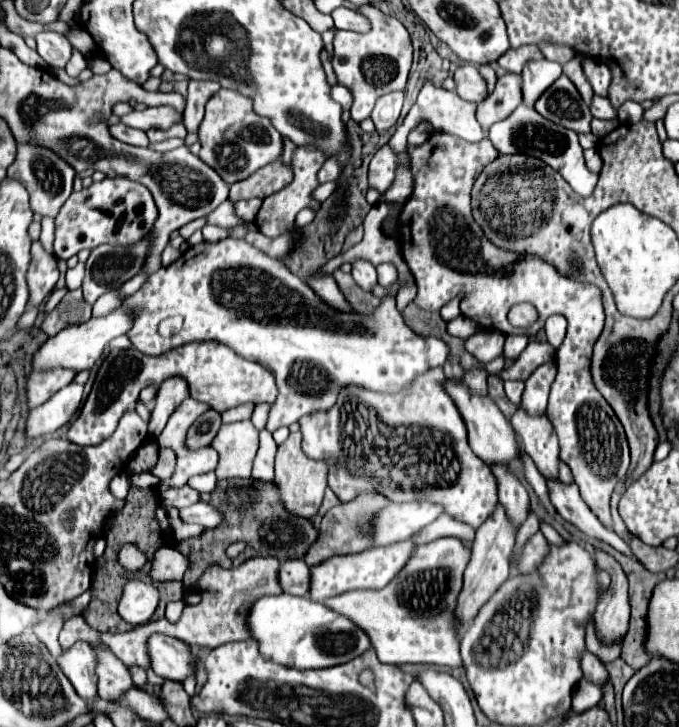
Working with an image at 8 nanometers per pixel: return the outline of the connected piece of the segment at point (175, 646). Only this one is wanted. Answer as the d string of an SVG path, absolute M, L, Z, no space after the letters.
M151 635L147 639L147 655L151 659L151 669L163 677L173 681L185 681L195 671L193 653L189 647L169 635Z

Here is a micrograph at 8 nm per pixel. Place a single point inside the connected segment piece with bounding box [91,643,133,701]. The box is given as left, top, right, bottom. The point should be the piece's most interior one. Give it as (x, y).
(114, 678)

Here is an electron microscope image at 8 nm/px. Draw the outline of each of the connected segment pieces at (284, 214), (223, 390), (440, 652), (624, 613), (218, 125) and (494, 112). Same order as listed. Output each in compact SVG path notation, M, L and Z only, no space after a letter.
M297 147L297 151L293 153L293 161L291 161L291 165L293 165L293 183L291 185L287 185L285 189L281 189L279 193L275 193L275 195L269 195L267 199L263 199L263 205L261 205L261 209L259 209L259 213L257 213L257 227L259 227L259 231L261 233L265 233L265 235L269 235L269 237L273 237L273 235L279 235L281 231L287 231L291 225L293 225L293 221L295 221L295 215L303 209L303 207L313 207L315 211L319 209L319 203L315 203L313 199L311 199L311 191L319 185L317 183L317 171L321 169L321 165L325 163L325 155L321 155L321 151L317 153L317 151L309 151L309 147Z
M217 341L187 343L157 357L149 357L137 349L125 349L119 353L109 353L103 359L93 383L93 389L87 401L83 403L77 421L71 425L67 439L77 445L101 443L115 431L121 415L135 407L143 387L155 385L155 381L165 381L169 377L183 377L189 385L189 395L197 401L209 403L219 413L243 403L271 405L277 399L275 379L265 367L251 363L243 357L237 357L233 349Z
M443 537L435 539L427 545L417 547L405 567L393 577L389 585L383 589L357 589L357 591L347 591L337 597L331 597L325 601L327 607L333 611L345 615L357 627L361 627L369 639L371 647L375 649L377 657L381 663L429 663L429 665L445 665L445 667L461 667L461 657L459 657L459 635L453 631L453 607L457 601L457 595L461 591L463 583L463 571L469 561L469 549L463 547L463 543L455 537Z
M595 549L595 561L597 561L599 569L605 569L611 573L611 585L603 593L603 597L597 605L597 611L593 615L597 635L603 641L611 643L611 641L623 639L627 633L627 625L629 625L629 595L627 595L629 583L627 583L625 571L609 553Z
M219 89L205 105L205 117L199 125L199 159L215 169L227 185L247 179L257 169L277 161L283 153L283 137L273 131L267 119L255 115L249 99L235 95L235 91Z
M507 73L497 79L493 93L479 103L477 119L483 125L485 137L493 123L507 119L521 105L521 77Z

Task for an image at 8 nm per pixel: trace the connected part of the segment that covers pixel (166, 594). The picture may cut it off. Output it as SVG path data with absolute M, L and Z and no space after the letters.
M163 583L161 585L161 599L159 599L159 607L157 607L157 619L163 619L163 611L165 611L165 605L171 601L171 597L177 595L177 599L183 597L183 587L181 583Z

